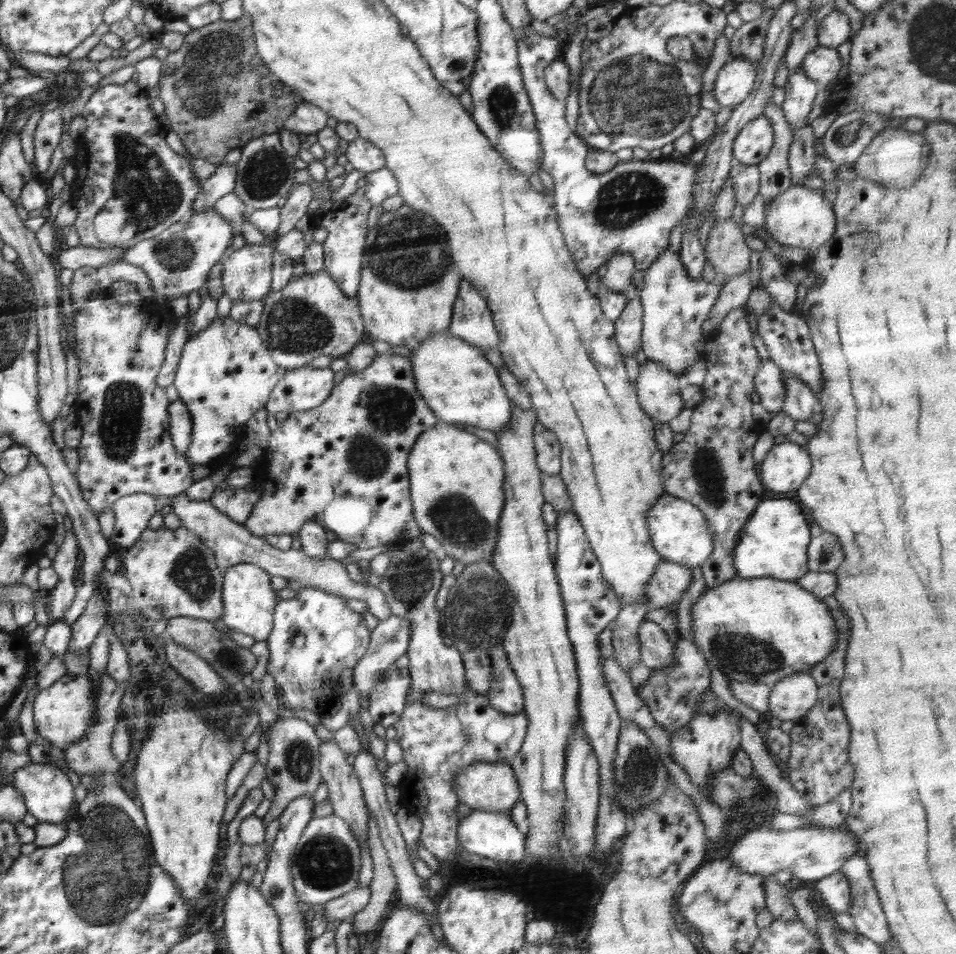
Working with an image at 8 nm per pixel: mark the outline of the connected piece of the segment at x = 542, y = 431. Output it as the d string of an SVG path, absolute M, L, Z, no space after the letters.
M538 423L533 427L533 441L537 453L537 466L543 476L559 475L561 470L561 444L554 432Z

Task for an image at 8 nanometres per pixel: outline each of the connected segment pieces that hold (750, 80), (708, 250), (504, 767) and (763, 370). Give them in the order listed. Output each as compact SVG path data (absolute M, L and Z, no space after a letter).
M731 58L719 71L712 93L722 107L736 107L754 90L756 68L748 58Z
M731 218L713 225L704 252L718 276L731 280L750 268L752 249L745 243L746 234L747 230Z
M507 762L470 764L458 772L454 780L454 793L458 795L460 802L467 804L472 809L481 809L486 812L510 811L521 799L520 785L516 780L513 768Z
M764 360L754 376L754 389L760 395L760 403L772 414L783 411L786 388L782 371L771 360Z

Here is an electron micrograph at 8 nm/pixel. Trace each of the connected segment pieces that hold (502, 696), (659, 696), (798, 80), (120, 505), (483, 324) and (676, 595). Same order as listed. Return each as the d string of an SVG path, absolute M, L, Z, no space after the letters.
M503 642L490 646L488 655L492 659L495 676L490 684L490 690L482 695L488 697L490 707L497 711L509 715L518 714L524 710L524 694L520 688L520 682L510 669Z
M690 637L681 638L674 644L674 655L676 655L676 665L668 669L653 670L649 679L635 689L636 695L644 700L644 705L652 713L652 718L669 733L682 728L692 720L696 709L700 707L700 702L696 704L696 701L711 686L710 667Z
M802 66L790 72L785 85L785 101L780 106L793 132L806 126L806 119L816 96L816 82L810 80Z
M146 493L123 496L112 507L116 526L111 541L121 547L130 548L148 530L150 518L156 514L154 497Z
M463 277L453 303L452 320L447 328L452 336L466 340L482 352L498 346L500 337L492 318L493 312L488 308L485 297Z
M663 559L652 572L650 582L646 584L646 595L651 610L678 604L688 586L692 584L692 570L678 563Z

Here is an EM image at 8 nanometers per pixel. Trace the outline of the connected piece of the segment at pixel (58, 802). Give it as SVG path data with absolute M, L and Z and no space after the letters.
M30 763L28 766L15 770L10 778L12 778L10 784L24 796L26 812L35 816L38 822L66 822L66 818L72 814L77 803L74 798L74 788L68 780L68 776L60 770L58 765Z

